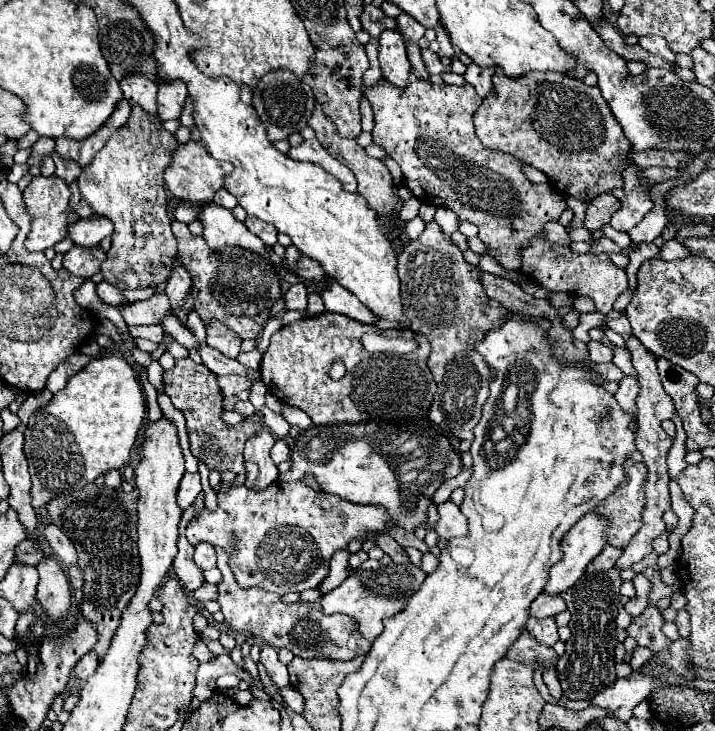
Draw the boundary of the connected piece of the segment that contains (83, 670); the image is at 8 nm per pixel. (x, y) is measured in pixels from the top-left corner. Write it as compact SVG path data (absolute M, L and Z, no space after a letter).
M90 651L90 653L86 653L86 655L76 663L74 675L76 675L76 679L86 681L86 679L96 671L96 667L98 667L98 657Z

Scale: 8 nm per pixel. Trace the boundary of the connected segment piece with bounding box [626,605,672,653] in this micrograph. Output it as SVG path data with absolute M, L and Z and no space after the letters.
M648 605L648 609L642 611L642 615L634 617L630 627L626 629L630 637L634 637L638 641L640 647L650 647L654 653L662 653L670 647L670 639L660 631L664 619L660 615L660 611L652 605Z

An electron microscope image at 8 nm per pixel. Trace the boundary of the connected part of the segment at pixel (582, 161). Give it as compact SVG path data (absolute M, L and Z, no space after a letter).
M496 69L494 93L474 113L474 125L478 139L486 147L512 153L522 163L530 163L548 177L558 193L582 203L592 203L598 195L622 187L622 171L628 165L646 169L690 163L684 151L646 149L632 153L630 141L624 137L600 89L588 87L576 77L560 77L558 73L528 73L528 77L512 81Z

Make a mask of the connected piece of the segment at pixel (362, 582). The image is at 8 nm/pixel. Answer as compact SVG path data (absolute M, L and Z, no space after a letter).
M390 563L376 571L358 569L358 571L352 571L336 589L320 597L320 609L324 615L344 613L352 617L352 621L360 629L360 635L366 637L368 641L374 641L382 633L382 619L394 617L396 613L400 613L406 601L420 589L424 579L426 579L426 573L422 573L420 567L412 563L410 565Z

